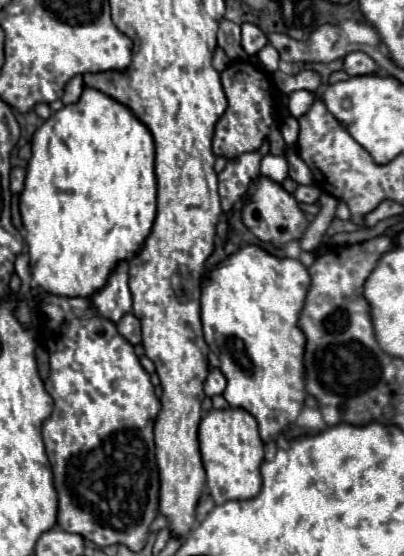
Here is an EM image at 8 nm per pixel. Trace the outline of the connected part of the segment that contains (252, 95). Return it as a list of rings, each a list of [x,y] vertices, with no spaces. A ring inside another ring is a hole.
[[[232,62],[220,76],[222,76],[222,86],[228,98],[228,108],[216,124],[216,132],[212,140],[214,154],[232,160],[244,152],[258,150],[264,140],[268,140],[270,144],[270,154],[276,154],[276,156],[286,154],[286,144],[278,130],[280,122],[276,114],[272,82],[248,62]]]

